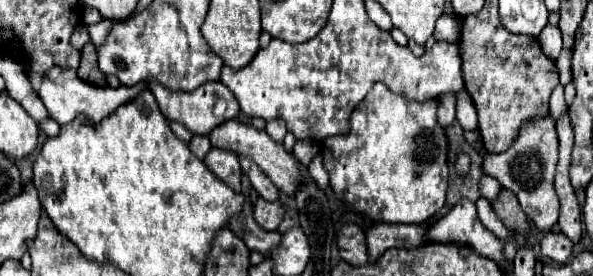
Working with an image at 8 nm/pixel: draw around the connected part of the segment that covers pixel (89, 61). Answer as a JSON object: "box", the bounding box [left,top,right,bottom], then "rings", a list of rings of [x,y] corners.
{"box":[78,43,108,87],"rings":[[[88,43],[88,45],[82,47],[78,77],[84,79],[84,81],[88,81],[88,83],[94,83],[94,85],[104,85],[104,87],[108,85],[106,83],[106,75],[98,67],[98,53],[96,53],[96,47],[92,43]]]}

